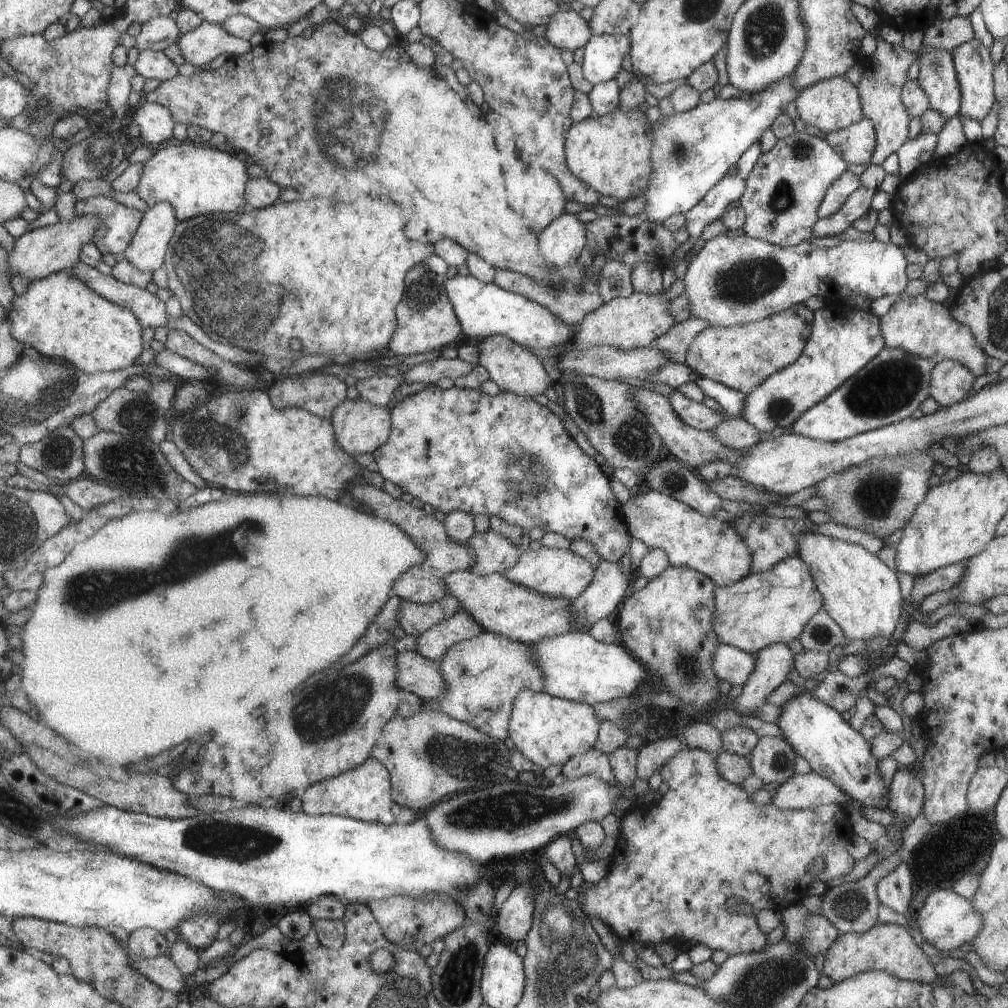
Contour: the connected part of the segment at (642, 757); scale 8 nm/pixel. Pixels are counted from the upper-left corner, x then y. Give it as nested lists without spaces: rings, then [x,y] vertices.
[[[679,736],[658,739],[643,746],[637,751],[637,778],[648,781],[649,789],[658,791],[664,781],[660,768],[682,749],[690,748],[679,740]]]

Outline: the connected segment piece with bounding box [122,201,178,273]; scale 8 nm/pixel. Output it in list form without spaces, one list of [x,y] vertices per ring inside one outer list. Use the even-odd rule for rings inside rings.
[[[166,201],[159,202],[151,206],[149,210],[144,213],[144,218],[133,238],[133,242],[128,250],[125,250],[123,258],[130,261],[130,264],[136,266],[143,271],[150,271],[160,268],[162,264],[166,268],[166,254],[169,254],[169,242],[173,238],[173,234],[178,226],[176,210],[172,204]]]

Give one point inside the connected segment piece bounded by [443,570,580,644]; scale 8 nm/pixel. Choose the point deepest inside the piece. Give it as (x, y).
(498, 605)

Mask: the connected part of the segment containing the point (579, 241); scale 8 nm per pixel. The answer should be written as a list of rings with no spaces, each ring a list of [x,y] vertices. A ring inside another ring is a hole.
[[[565,211],[540,232],[539,253],[551,266],[567,268],[584,250],[586,233],[586,224],[576,214]]]

